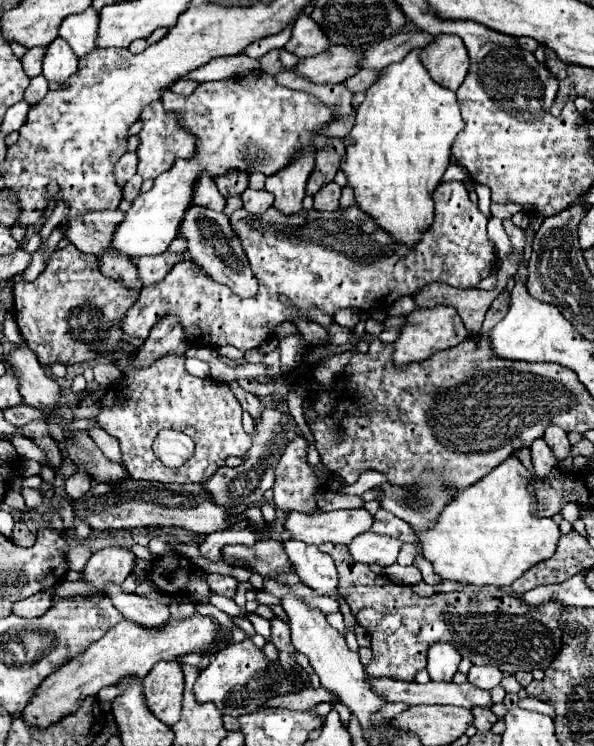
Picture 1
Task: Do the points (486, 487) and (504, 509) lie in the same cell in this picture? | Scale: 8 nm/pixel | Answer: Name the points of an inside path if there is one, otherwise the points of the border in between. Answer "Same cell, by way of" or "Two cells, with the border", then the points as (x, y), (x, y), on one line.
Same cell, by way of (496, 495)

